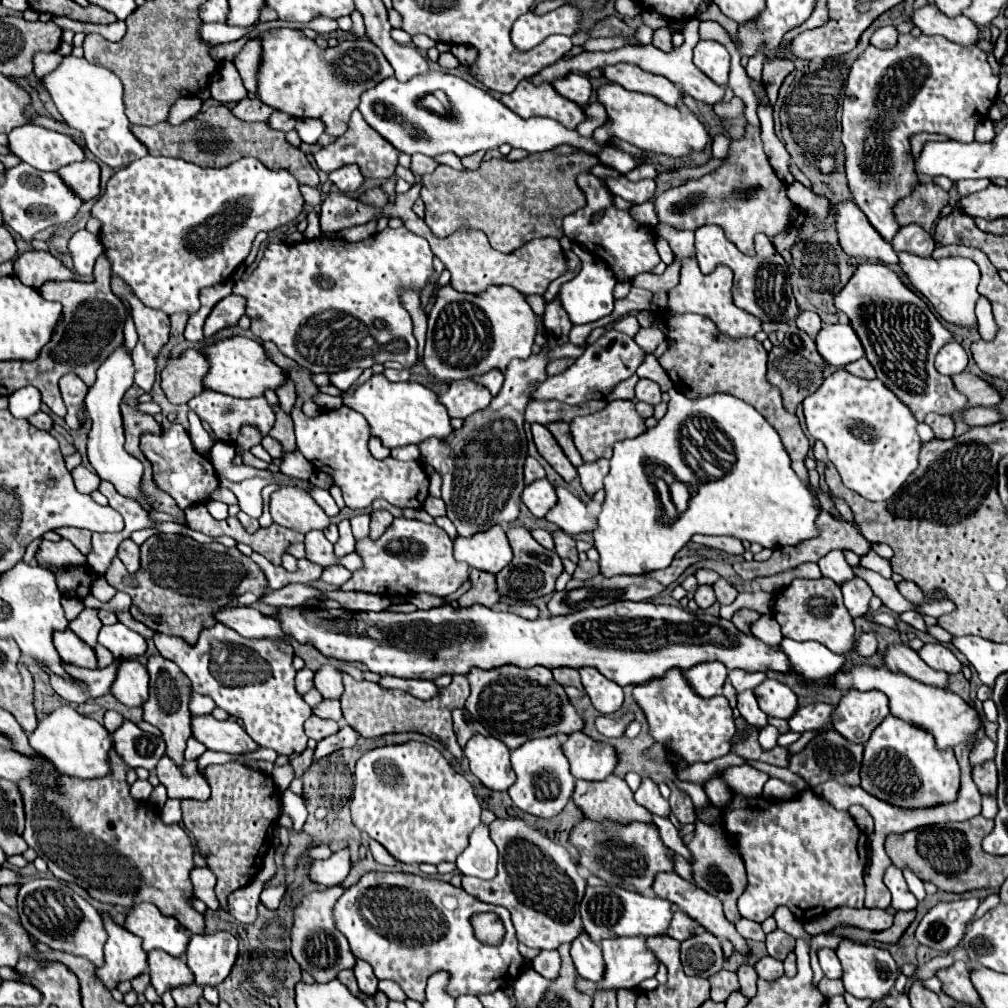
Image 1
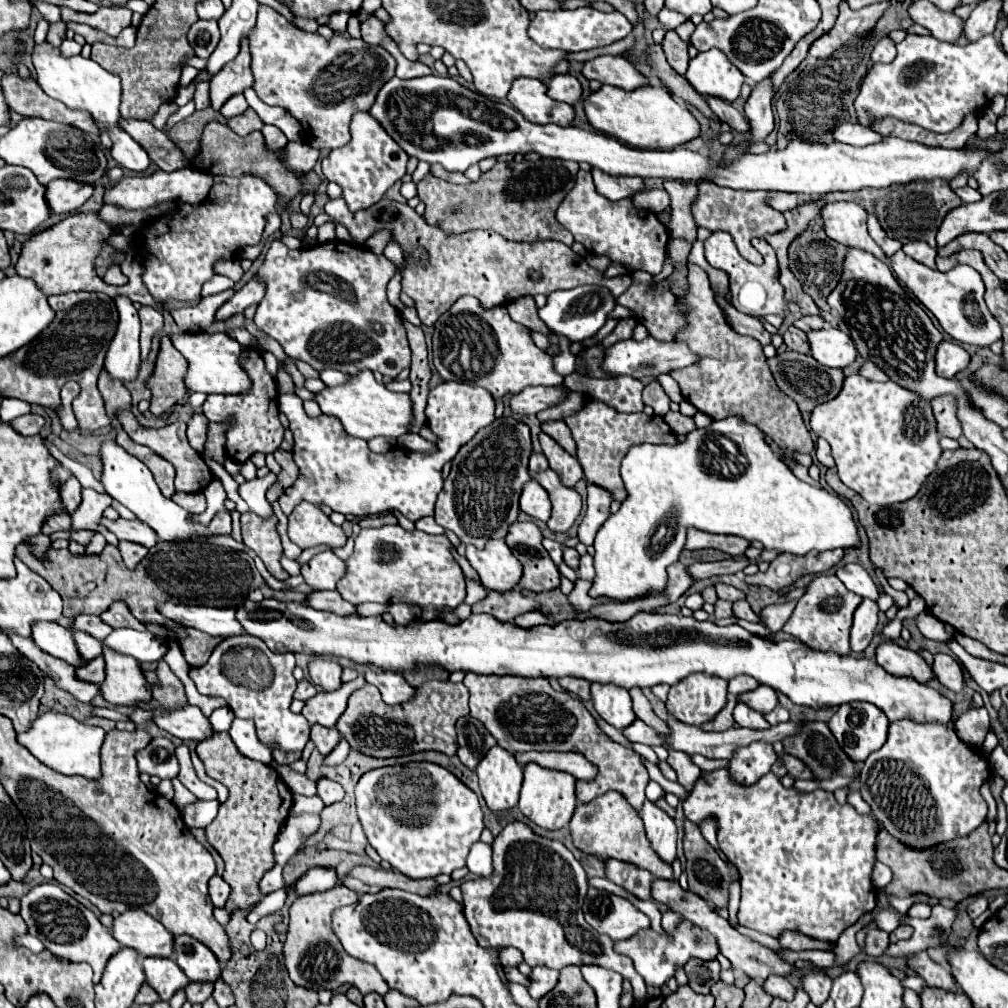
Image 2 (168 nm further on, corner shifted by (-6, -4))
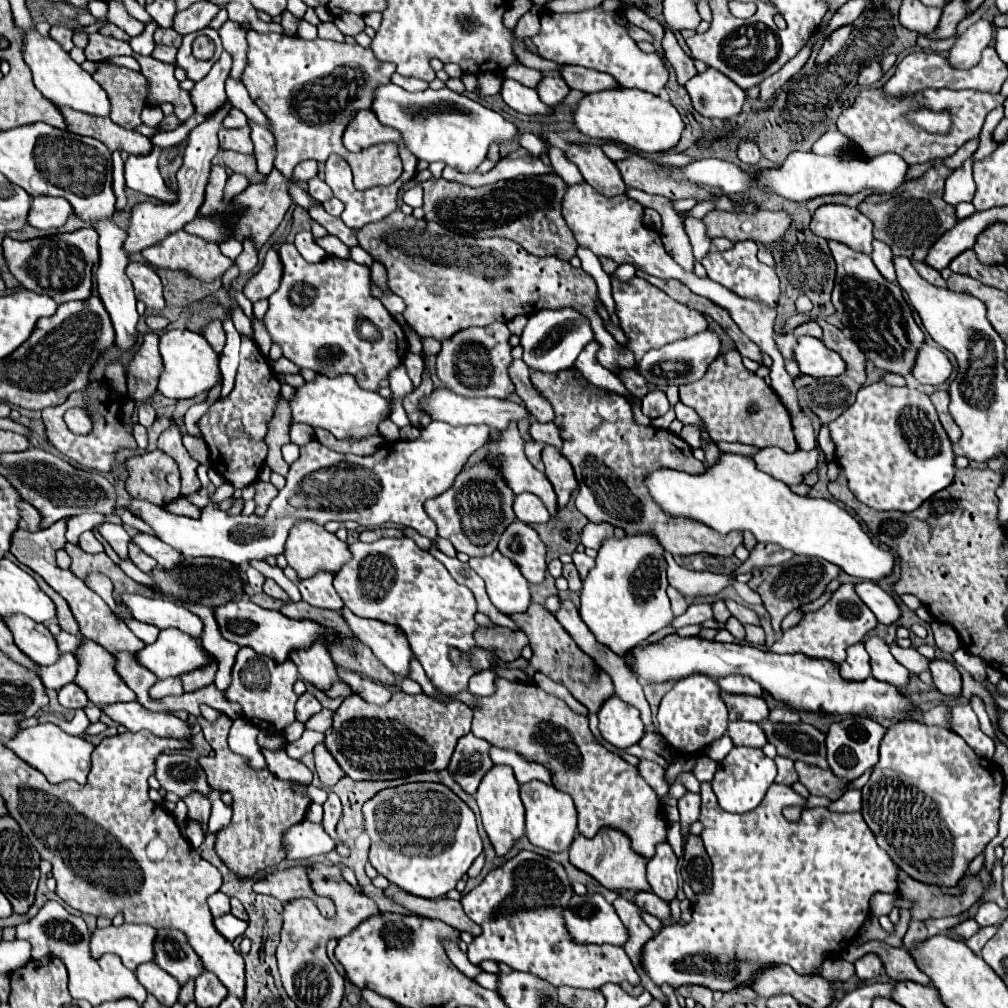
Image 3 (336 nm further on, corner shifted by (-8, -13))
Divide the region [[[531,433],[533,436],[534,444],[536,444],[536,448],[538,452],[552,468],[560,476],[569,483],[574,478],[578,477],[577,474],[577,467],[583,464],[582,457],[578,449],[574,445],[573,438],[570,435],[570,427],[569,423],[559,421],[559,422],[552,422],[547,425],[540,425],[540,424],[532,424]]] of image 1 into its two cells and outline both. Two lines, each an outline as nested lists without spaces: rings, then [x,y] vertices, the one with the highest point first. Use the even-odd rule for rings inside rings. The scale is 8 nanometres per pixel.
[[[563,421],[552,422],[547,424],[546,428],[548,428],[548,431],[554,436],[554,439],[558,442],[560,448],[562,448],[562,451],[574,467],[583,464],[580,452],[578,452],[578,449],[574,445],[573,438],[570,435],[569,423]]]
[[[534,423],[532,424],[531,431],[534,444],[536,444],[535,446],[540,456],[562,476],[561,478],[563,478],[563,480],[569,483],[578,477],[577,467],[574,467],[572,463],[570,463],[570,460],[568,460],[568,457],[566,457],[562,451],[562,448],[560,448],[560,445],[554,439],[554,436],[552,436],[548,428],[546,428],[546,425]]]

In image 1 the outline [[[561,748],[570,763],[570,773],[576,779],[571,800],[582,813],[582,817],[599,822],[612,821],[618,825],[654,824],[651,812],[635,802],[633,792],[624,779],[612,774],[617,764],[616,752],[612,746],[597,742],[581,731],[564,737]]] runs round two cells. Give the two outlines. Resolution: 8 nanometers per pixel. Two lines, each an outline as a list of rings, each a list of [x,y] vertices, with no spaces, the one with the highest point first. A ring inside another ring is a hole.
[[[583,731],[574,732],[564,737],[561,748],[570,763],[570,773],[574,779],[590,782],[604,780],[607,776],[612,775],[612,771],[614,771],[614,767],[617,764],[616,752],[614,752],[612,746],[593,740]]]
[[[615,774],[607,776],[604,780],[587,781],[576,779],[574,793],[571,800],[576,804],[582,817],[593,821],[612,821],[618,825],[628,825],[630,823],[654,824],[651,812],[636,803],[633,792],[623,778]]]

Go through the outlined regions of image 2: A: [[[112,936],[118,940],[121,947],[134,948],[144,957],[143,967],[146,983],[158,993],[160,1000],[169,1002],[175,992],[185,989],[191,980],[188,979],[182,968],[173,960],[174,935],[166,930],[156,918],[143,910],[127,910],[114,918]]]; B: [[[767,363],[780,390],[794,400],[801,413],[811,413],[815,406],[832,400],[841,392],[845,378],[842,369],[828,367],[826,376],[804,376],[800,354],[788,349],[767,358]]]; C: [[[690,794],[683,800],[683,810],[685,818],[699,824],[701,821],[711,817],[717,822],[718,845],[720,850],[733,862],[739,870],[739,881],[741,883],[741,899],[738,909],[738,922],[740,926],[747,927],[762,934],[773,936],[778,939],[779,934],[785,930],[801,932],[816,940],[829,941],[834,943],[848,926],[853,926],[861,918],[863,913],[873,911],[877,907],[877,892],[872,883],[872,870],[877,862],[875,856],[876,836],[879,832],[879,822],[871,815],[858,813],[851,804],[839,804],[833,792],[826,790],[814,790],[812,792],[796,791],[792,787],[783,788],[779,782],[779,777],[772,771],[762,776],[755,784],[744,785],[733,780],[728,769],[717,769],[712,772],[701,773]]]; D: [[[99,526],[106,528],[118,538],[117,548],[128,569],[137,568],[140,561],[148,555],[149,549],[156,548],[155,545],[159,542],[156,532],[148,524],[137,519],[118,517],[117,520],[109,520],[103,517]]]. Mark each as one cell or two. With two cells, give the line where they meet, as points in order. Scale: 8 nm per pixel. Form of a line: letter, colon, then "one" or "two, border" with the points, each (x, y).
A: two, border (144, 957), (163, 956), (172, 959)
B: one
C: one
D: two, border (119, 541), (133, 541), (148, 549)

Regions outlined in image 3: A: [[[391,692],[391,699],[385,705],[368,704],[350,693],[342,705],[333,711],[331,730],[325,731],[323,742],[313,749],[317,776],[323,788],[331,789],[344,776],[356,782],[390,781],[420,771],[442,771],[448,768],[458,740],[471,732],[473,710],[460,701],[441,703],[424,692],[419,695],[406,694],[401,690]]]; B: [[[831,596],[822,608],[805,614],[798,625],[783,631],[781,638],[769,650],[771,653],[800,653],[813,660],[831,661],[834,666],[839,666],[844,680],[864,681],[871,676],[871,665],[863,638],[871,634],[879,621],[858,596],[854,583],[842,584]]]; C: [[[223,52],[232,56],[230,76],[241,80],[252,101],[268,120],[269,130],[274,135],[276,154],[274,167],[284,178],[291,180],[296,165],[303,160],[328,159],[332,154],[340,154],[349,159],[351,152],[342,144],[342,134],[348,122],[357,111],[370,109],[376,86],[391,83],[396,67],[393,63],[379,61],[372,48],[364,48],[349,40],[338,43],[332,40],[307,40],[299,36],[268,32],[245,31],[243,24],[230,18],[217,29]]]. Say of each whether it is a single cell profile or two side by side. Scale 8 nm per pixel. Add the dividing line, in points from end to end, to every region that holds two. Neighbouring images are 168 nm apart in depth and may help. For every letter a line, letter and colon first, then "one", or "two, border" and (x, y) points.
A: two, border (323, 741), (324, 747), (345, 775)
B: two, border (862, 640), (860, 639), (855, 642), (846, 651), (846, 655), (839, 665)
C: two, border (247, 31), (245, 35), (246, 63), (239, 76), (240, 79)

